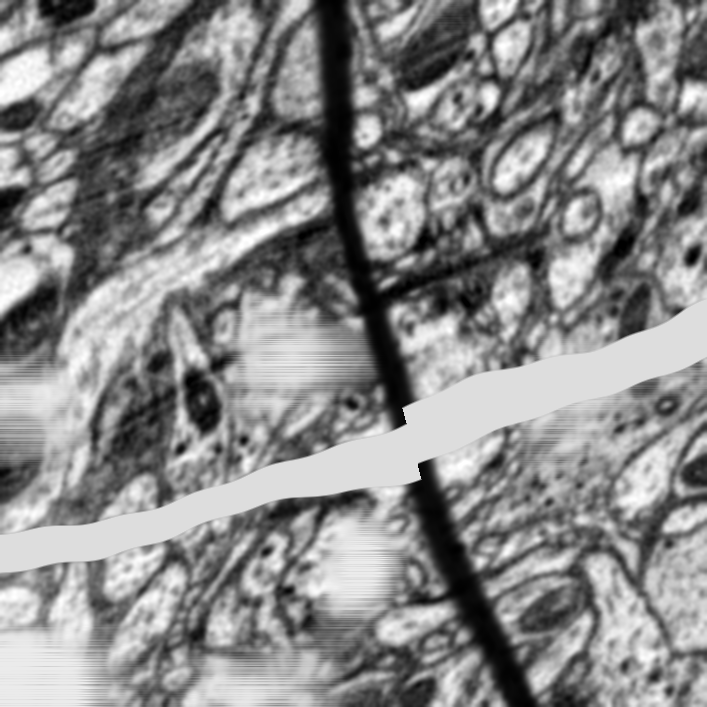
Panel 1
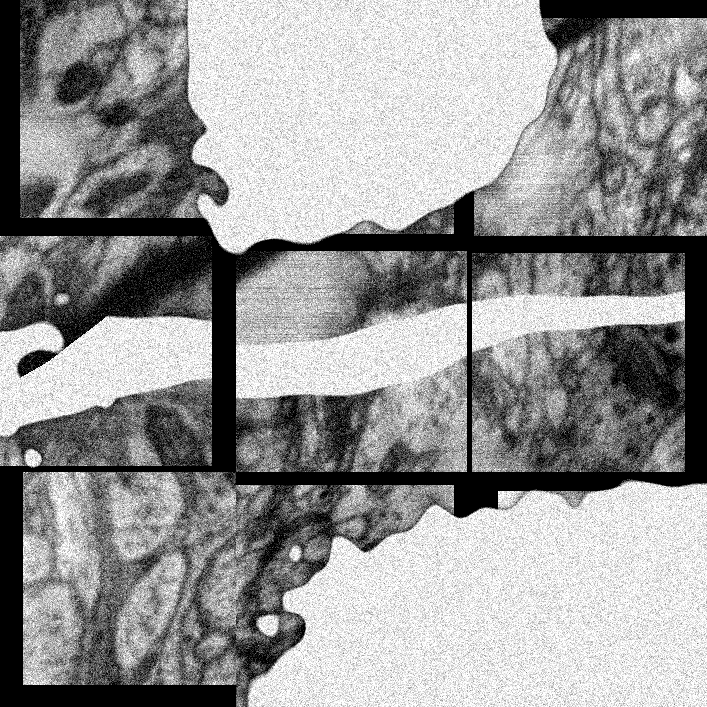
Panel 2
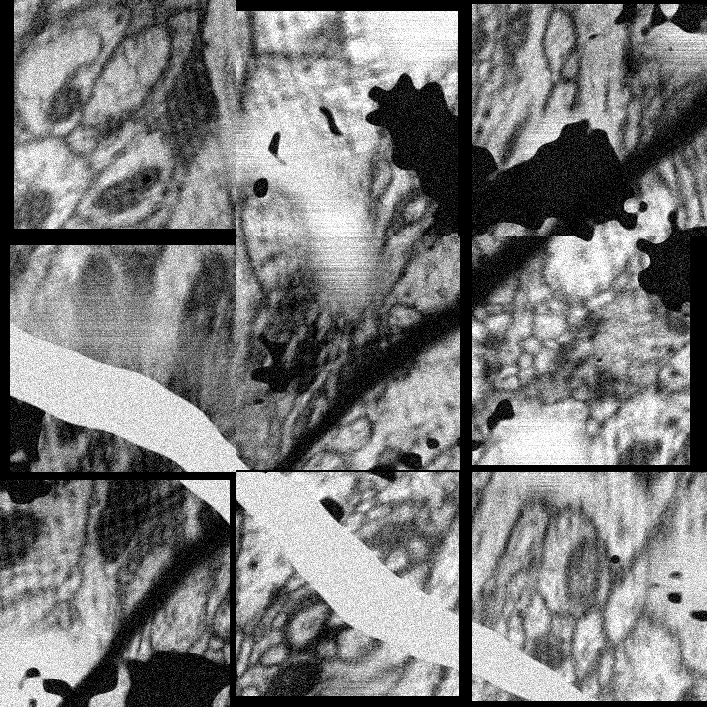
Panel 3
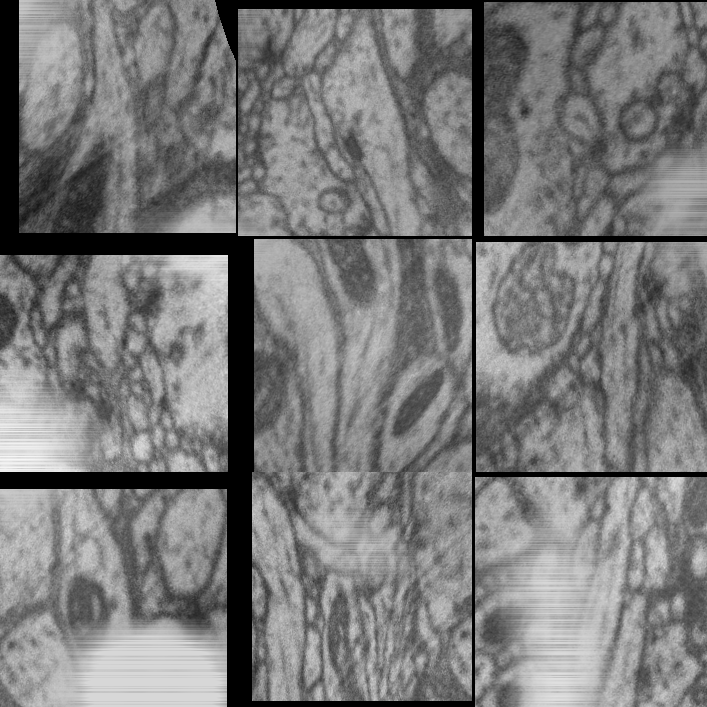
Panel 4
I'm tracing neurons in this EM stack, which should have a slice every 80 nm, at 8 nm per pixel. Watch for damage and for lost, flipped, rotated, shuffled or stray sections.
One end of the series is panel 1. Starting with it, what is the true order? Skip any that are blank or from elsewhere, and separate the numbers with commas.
1, 2, 3, 4

